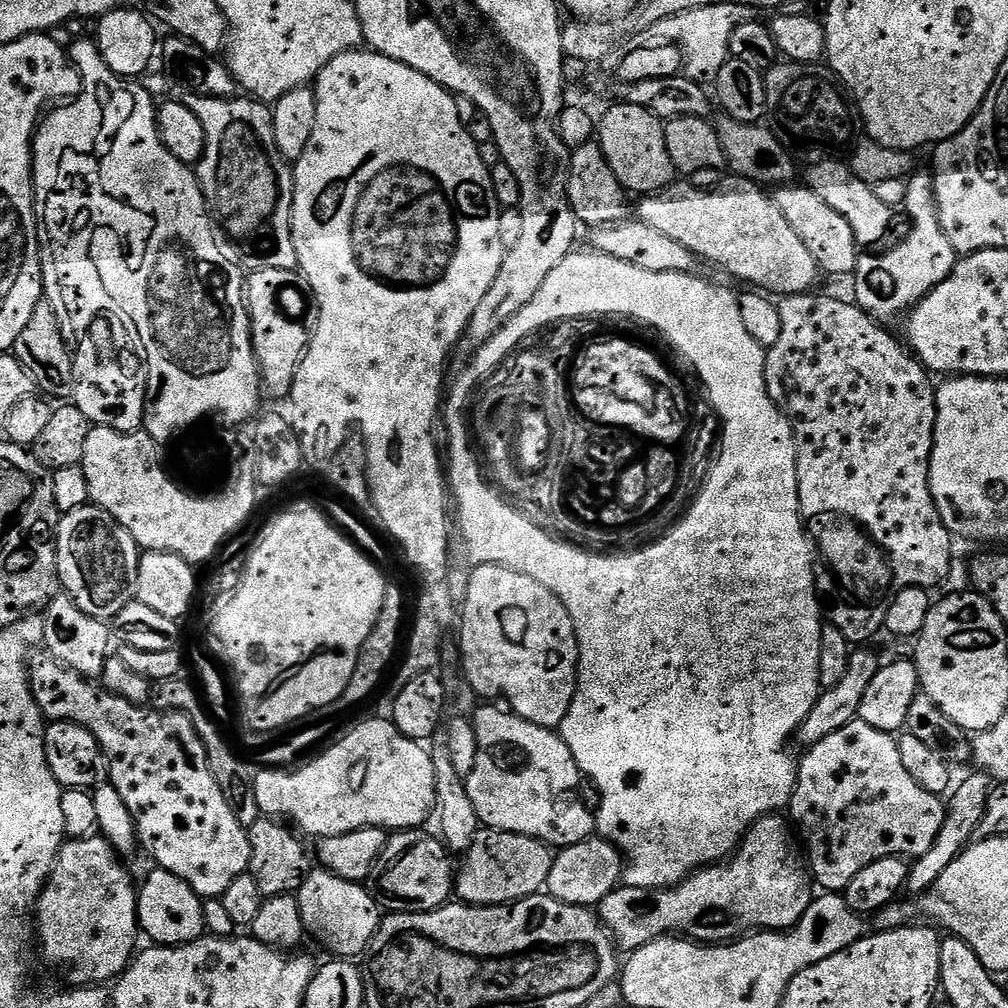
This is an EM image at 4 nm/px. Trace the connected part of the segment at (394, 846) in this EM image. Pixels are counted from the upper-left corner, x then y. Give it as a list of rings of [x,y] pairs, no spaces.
[[[428,830],[393,831],[370,870],[367,891],[389,913],[430,912],[433,908],[443,908],[453,895],[454,864],[448,861],[450,853],[443,840],[424,831]]]

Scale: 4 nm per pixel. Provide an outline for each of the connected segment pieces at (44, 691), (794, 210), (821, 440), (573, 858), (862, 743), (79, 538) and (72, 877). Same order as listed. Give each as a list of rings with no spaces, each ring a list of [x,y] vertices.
[[[47,654],[41,656],[41,660],[35,661],[33,659],[28,669],[28,683],[32,685],[32,693],[36,699],[37,706],[40,707],[40,711],[44,713],[49,721],[80,724],[83,728],[90,730],[94,734],[94,738],[102,746],[104,757],[108,759],[109,781],[114,786],[114,790],[118,790],[118,794],[122,794],[122,802],[126,802],[126,810],[130,810],[130,814],[136,823],[136,839],[139,847],[141,849],[145,848],[156,859],[154,861],[155,867],[165,868],[170,874],[182,878],[182,882],[189,884],[200,897],[223,898],[227,888],[234,882],[234,878],[247,873],[250,866],[250,838],[248,837],[248,829],[242,826],[242,822],[238,822],[238,818],[234,814],[230,802],[226,802],[222,790],[218,790],[218,782],[210,770],[206,746],[202,742],[198,730],[194,730],[194,722],[190,722],[190,718],[184,712],[157,710],[152,706],[131,704],[126,698],[106,691],[99,683],[84,679],[84,677],[79,676],[74,670],[67,668],[65,664],[59,664],[56,660],[53,660],[51,656]]]
[[[780,186],[775,189],[774,199],[778,210],[782,210],[786,222],[790,222],[790,227],[796,231],[798,238],[802,238],[806,250],[814,254],[814,262],[818,262],[821,273],[851,277],[862,255],[862,248],[856,243],[854,230],[850,230],[850,222],[846,222],[846,218],[842,218],[838,210],[826,206],[826,202],[822,202],[822,198],[818,198],[812,188],[796,187]]]
[[[786,296],[779,301],[782,314],[782,334],[772,348],[767,349],[764,358],[764,377],[768,397],[778,405],[780,411],[787,415],[792,423],[792,433],[796,443],[796,469],[798,470],[798,498],[800,499],[800,515],[810,522],[813,537],[821,536],[824,541],[818,544],[818,552],[828,559],[828,564],[836,572],[821,571],[819,583],[828,591],[826,596],[826,616],[830,624],[837,627],[845,635],[852,646],[864,646],[871,636],[876,636],[884,628],[886,610],[890,610],[892,597],[907,588],[935,589],[947,576],[954,557],[952,543],[954,537],[938,514],[938,506],[932,497],[928,475],[930,474],[930,458],[932,443],[936,429],[936,388],[932,384],[933,377],[927,368],[916,359],[915,355],[903,343],[900,344],[883,328],[883,323],[869,316],[859,304],[844,300],[835,300],[832,296]]]
[[[589,838],[569,848],[561,848],[552,858],[547,895],[567,904],[599,906],[602,898],[606,898],[606,894],[610,894],[621,883],[625,863],[620,849],[603,838]]]
[[[857,718],[842,726],[842,730],[826,734],[822,742],[811,745],[805,751],[808,753],[799,757],[790,820],[806,849],[810,875],[819,887],[821,884],[821,889],[843,893],[854,874],[866,870],[870,862],[878,862],[884,856],[915,858],[934,846],[934,838],[938,838],[938,830],[942,830],[945,801],[930,794],[930,790],[922,790],[922,786],[910,778],[906,766],[902,766],[896,742],[893,733],[874,730],[874,726]]]
[[[89,506],[65,512],[60,517],[60,526],[56,530],[56,561],[60,587],[75,602],[78,610],[82,610],[82,614],[90,614],[90,618],[110,622],[118,614],[118,610],[122,610],[122,606],[134,599],[140,553],[141,549],[136,547],[132,535],[106,510]]]
[[[99,834],[87,836],[81,840],[65,839],[63,846],[60,847],[60,853],[56,856],[52,872],[44,884],[44,889],[40,892],[39,900],[36,902],[34,909],[34,932],[38,937],[38,944],[40,940],[40,952],[44,955],[45,962],[68,983],[65,985],[69,989],[104,986],[107,985],[107,980],[109,982],[115,981],[123,974],[124,969],[128,967],[130,961],[133,959],[134,953],[137,951],[136,936],[138,937],[138,917],[136,915],[136,901],[138,899],[138,888],[135,883],[132,885],[132,880],[128,877],[128,872],[124,869],[124,864],[120,860],[123,860],[121,853],[117,852],[112,844]]]

